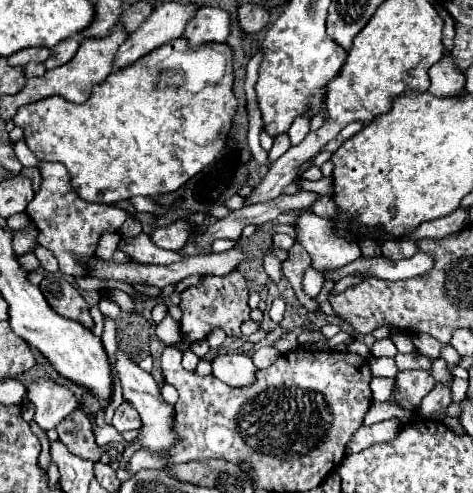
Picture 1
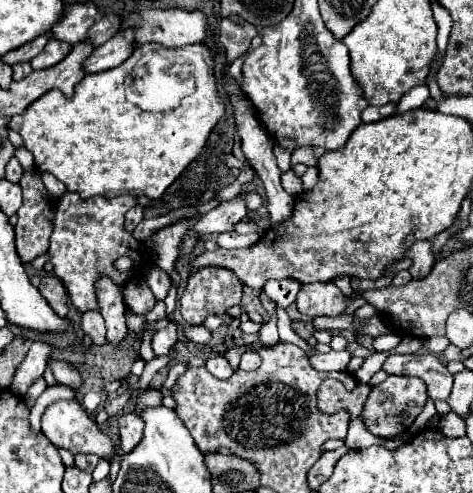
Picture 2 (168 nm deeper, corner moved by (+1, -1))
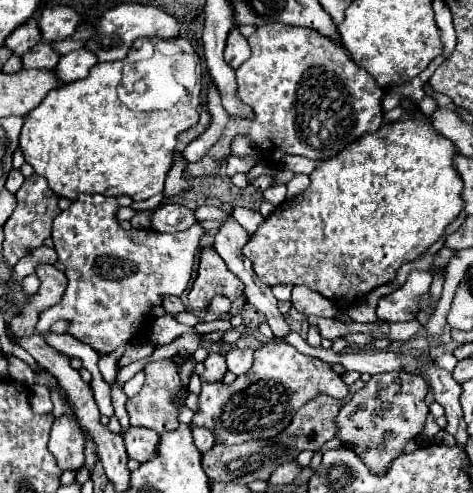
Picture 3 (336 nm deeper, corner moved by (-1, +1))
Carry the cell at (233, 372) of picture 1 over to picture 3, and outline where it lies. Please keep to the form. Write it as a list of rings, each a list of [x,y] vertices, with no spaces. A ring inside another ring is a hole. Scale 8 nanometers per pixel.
[[[209,354],[207,360],[203,362],[203,366],[205,366],[205,370],[199,374],[201,382],[219,382],[227,372],[223,354]]]

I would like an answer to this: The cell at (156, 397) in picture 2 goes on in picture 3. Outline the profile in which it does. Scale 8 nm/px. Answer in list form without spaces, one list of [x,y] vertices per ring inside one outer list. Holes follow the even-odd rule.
[[[157,360],[153,364],[147,364],[143,372],[145,372],[145,384],[141,392],[127,400],[127,412],[129,412],[131,426],[151,428],[159,434],[175,430],[175,426],[179,426],[179,408],[185,406],[185,400],[189,396],[189,390],[179,380],[179,372],[175,364],[171,360]]]

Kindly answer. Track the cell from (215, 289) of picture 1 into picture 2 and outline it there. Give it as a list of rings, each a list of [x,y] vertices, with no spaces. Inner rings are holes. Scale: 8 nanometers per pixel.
[[[201,268],[197,272],[193,272],[187,280],[187,286],[179,298],[181,304],[181,316],[187,324],[203,324],[207,316],[215,314],[219,318],[223,318],[223,322],[231,324],[233,318],[229,316],[229,308],[241,302],[241,288],[243,284],[239,282],[239,278],[225,268]]]

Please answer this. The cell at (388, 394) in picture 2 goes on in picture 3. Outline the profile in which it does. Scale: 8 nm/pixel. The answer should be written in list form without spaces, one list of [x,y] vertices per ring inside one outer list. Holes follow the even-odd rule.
[[[383,372],[371,376],[371,380],[359,392],[355,392],[335,416],[335,438],[359,454],[363,464],[373,474],[387,472],[389,464],[403,452],[405,444],[423,432],[425,420],[429,416],[429,408],[425,404],[427,390],[427,382],[417,374]]]

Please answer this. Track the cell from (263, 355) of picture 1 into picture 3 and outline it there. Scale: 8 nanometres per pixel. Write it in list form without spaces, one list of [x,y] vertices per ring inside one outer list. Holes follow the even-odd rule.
[[[233,348],[227,352],[227,370],[233,372],[235,376],[241,376],[245,374],[249,368],[251,368],[251,362],[253,362],[253,350],[239,350],[239,348]]]

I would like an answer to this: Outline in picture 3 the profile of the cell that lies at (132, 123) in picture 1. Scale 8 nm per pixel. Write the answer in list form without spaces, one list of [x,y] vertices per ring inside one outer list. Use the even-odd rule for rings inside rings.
[[[143,38],[143,40],[135,40],[133,48],[129,50],[125,60],[95,64],[89,70],[87,78],[71,82],[71,84],[63,84],[63,86],[51,90],[51,94],[47,94],[47,98],[43,98],[43,102],[35,110],[31,110],[31,114],[25,116],[25,124],[23,124],[21,136],[19,136],[19,150],[23,152],[25,162],[35,168],[35,174],[43,176],[47,180],[47,184],[51,186],[51,190],[61,198],[75,200],[77,194],[103,194],[103,196],[125,194],[131,200],[147,200],[147,198],[163,192],[165,176],[167,176],[167,172],[173,164],[173,150],[177,148],[177,134],[191,128],[199,120],[199,112],[197,112],[199,104],[201,104],[201,60],[195,54],[193,46],[183,38],[173,38],[173,40]]]

